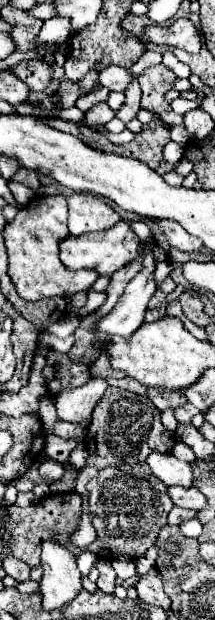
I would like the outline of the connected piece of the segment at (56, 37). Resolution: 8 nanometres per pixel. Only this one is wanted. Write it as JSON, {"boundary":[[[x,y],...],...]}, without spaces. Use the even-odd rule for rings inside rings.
{"boundary":[[[52,17],[52,19],[44,21],[42,31],[34,42],[62,44],[70,39],[70,35],[72,35],[72,27],[68,25],[68,21],[62,19],[62,17]]]}

